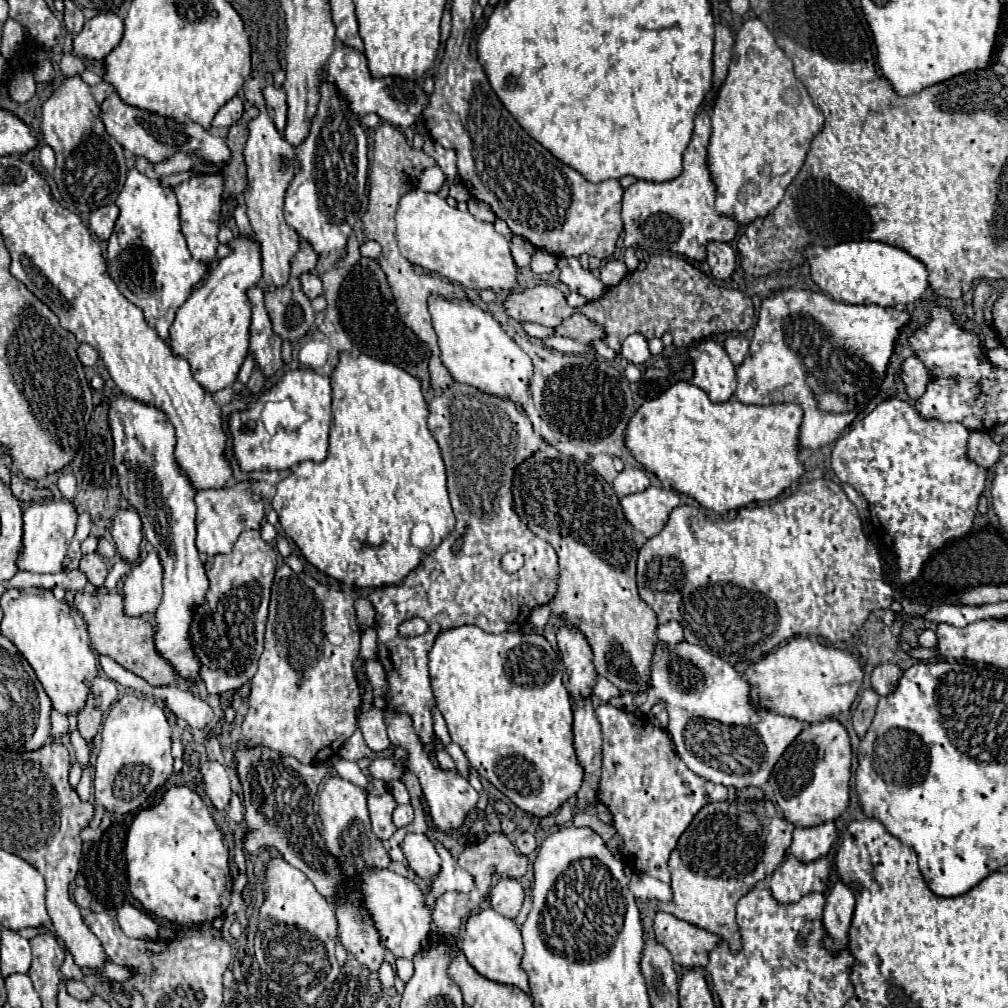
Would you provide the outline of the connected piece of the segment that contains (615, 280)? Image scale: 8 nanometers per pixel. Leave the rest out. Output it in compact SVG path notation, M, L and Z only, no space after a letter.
M608 261L602 269L600 269L600 281L606 285L606 287L612 287L612 285L618 285L624 275L628 273L628 267L622 263L622 261Z

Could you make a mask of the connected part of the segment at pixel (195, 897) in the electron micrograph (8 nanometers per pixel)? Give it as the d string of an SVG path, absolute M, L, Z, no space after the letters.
M188 787L168 789L156 807L144 809L136 815L126 837L124 855L128 863L130 893L148 913L156 915L158 919L166 919L178 927L210 923L212 919L220 917L230 903L232 877L228 869L228 847L224 845L224 835L220 833L200 795Z

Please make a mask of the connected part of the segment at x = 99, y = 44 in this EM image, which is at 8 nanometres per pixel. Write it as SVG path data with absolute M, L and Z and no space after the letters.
M100 12L84 23L84 29L74 37L74 53L86 59L102 61L120 43L124 23L113 12Z

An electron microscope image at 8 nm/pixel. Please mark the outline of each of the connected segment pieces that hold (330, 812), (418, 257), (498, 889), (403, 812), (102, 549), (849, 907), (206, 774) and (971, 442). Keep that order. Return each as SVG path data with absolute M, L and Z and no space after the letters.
M338 775L326 779L324 789L320 793L320 819L322 819L322 837L332 855L338 857L342 871L350 877L362 867L388 867L390 855L382 847L382 841L372 833L368 807L366 807L366 791Z
M414 189L400 199L396 211L396 237L402 255L418 267L440 273L466 289L514 291L518 287L518 265L512 259L510 243L498 235L492 223L478 221L460 211L436 193Z
M502 877L490 893L490 905L504 917L514 919L524 903L524 889L516 879Z
M398 805L394 809L394 825L396 827L404 827L408 823L412 823L414 819L414 811L412 811L412 805Z
M98 537L98 549L96 549L102 557L106 557L106 559L112 559L114 555L116 555L116 547L114 547L114 543L110 541L110 539L106 539L106 537Z
M836 881L830 893L826 895L824 905L824 929L828 939L824 945L828 949L842 949L848 941L848 929L854 913L854 893L844 885L844 881Z
M206 761L200 767L200 773L202 773L206 795L210 797L210 801L214 803L214 807L218 811L224 811L228 807L228 801L232 795L228 773L226 773L224 765L220 765L218 761Z
M970 431L966 455L972 463L988 469L1000 459L1000 447L990 439L986 431Z

